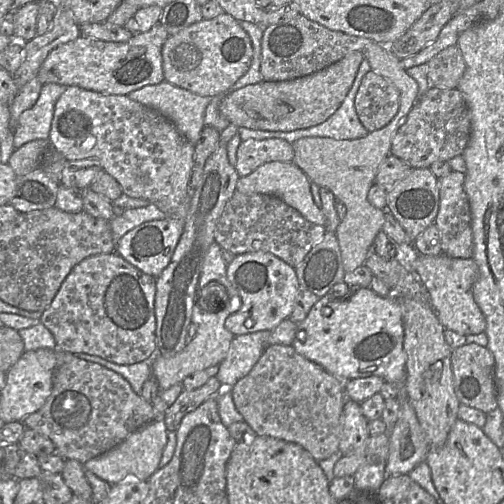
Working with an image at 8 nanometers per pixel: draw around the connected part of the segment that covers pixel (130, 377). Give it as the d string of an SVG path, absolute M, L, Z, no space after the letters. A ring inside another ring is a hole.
M77 353L75 355L79 359L99 364L118 373L129 382L133 391L140 396L142 394L141 391L143 384L153 377L150 360L130 365L119 365L95 355L86 353Z

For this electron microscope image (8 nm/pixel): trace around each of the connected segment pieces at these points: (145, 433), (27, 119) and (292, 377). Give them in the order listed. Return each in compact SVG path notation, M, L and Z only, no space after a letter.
M155 418L130 434L111 450L84 463L85 467L110 485L125 481L147 481L159 469L163 450L167 444L168 430L162 418Z
M56 83L42 85L34 106L25 110L18 119L14 130L15 149L32 140L49 139L55 104L66 87Z
M267 345L251 371L238 380L230 391L236 409L258 436L299 444L316 461L327 459L339 451L341 415L347 399L345 381L300 355L292 345Z

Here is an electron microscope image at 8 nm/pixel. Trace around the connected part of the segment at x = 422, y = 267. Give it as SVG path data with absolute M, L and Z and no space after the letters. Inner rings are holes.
M445 254L419 255L410 269L429 294L429 304L445 329L464 336L486 331L486 319L474 300L473 285L478 278L478 265L473 258L452 258Z

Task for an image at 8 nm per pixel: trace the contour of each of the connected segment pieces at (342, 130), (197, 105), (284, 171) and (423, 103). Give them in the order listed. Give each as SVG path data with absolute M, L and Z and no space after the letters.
M367 60L361 62L354 83L340 107L326 121L316 126L290 132L253 130L238 127L237 134L242 140L247 139L284 139L292 145L305 137L328 137L336 140L353 140L363 138L369 131L363 126L355 110L355 96L365 74L371 68Z
M168 81L134 90L128 97L169 119L193 146L205 127L204 113L211 100L211 97L195 94Z
M273 161L259 166L247 176L240 177L236 191L245 194L266 194L280 198L286 204L296 209L308 221L326 226L326 217L322 208L313 200L307 175L293 162Z
M431 86L418 97L405 122L393 137L390 153L412 168L428 168L435 161L449 161L462 155L470 136L470 110L461 92L456 88Z

